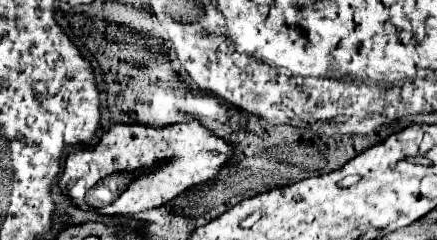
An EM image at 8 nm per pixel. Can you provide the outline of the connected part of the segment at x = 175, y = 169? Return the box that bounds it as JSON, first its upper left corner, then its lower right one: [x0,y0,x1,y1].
[59,121,231,217]

